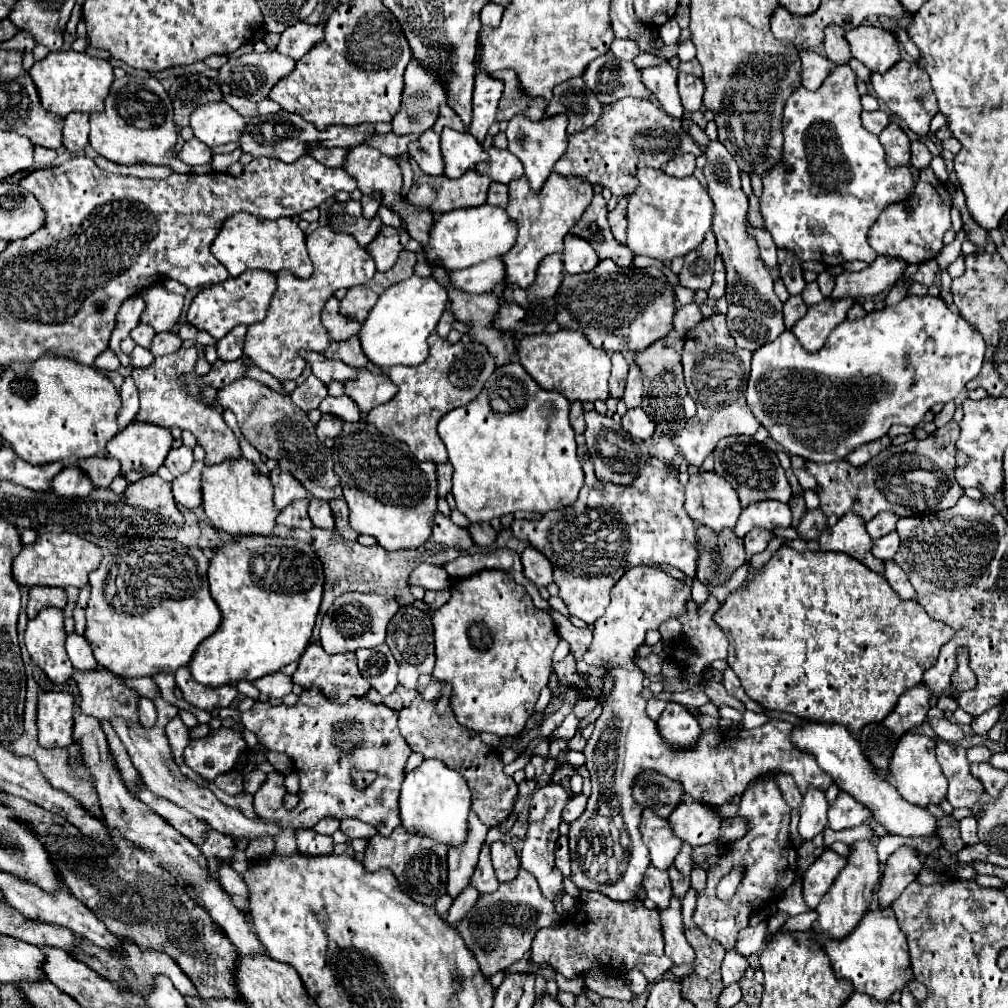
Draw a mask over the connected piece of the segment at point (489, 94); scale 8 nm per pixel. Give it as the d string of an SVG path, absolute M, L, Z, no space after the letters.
M476 68L476 86L474 86L474 116L468 132L478 140L484 142L488 128L496 122L496 108L498 100L504 92L502 80L492 78L482 68Z

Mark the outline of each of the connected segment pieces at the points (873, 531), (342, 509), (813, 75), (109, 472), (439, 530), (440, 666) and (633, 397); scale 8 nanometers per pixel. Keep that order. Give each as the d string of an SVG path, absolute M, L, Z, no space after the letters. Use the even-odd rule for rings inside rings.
M882 512L882 514L878 514L874 520L870 520L870 522L866 524L868 534L870 534L872 538L880 538L880 536L886 536L888 532L894 532L898 518L900 518L900 516L894 514L894 512Z
M336 498L336 500L330 500L330 508L332 508L332 514L334 514L334 520L336 520L336 530L340 532L340 536L344 540L358 540L358 532L354 532L350 528L350 512L348 512L348 504L344 498Z
M800 50L800 62L802 62L802 86L806 90L818 90L824 78L830 74L834 64L826 60L824 56L810 52L810 50Z
M86 458L80 460L78 466L90 476L92 484L98 488L108 488L116 476L120 476L118 460L110 458Z
M436 514L436 518L434 518L432 538L438 544L446 544L448 548L458 548L462 552L470 550L470 546L474 544L472 538L470 538L470 534L466 530L458 528L450 518L446 518L442 514Z
M482 570L452 584L452 598L434 612L432 624L436 644L434 676L452 686L450 706L456 720L474 732L490 732L500 738L518 736L534 714L540 690L548 684L550 658L560 640L550 614L534 606L524 586L516 584L510 572Z
M630 362L626 392L624 392L622 400L628 408L638 408L642 402L642 374L638 372L638 366L634 362Z

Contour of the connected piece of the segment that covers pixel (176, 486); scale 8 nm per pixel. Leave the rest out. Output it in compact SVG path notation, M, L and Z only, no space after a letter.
M194 462L194 466L184 476L172 480L172 494L180 506L192 510L202 504L202 490L200 490L202 468L204 468L202 462Z

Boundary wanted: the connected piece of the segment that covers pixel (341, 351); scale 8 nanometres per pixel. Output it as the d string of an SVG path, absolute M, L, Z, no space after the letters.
M352 336L346 342L332 342L330 348L324 352L328 358L336 358L342 360L354 368L366 368L370 372L378 372L382 374L380 368L376 368L376 364L370 364L370 360L366 360L366 354L360 348L360 340L358 336Z

